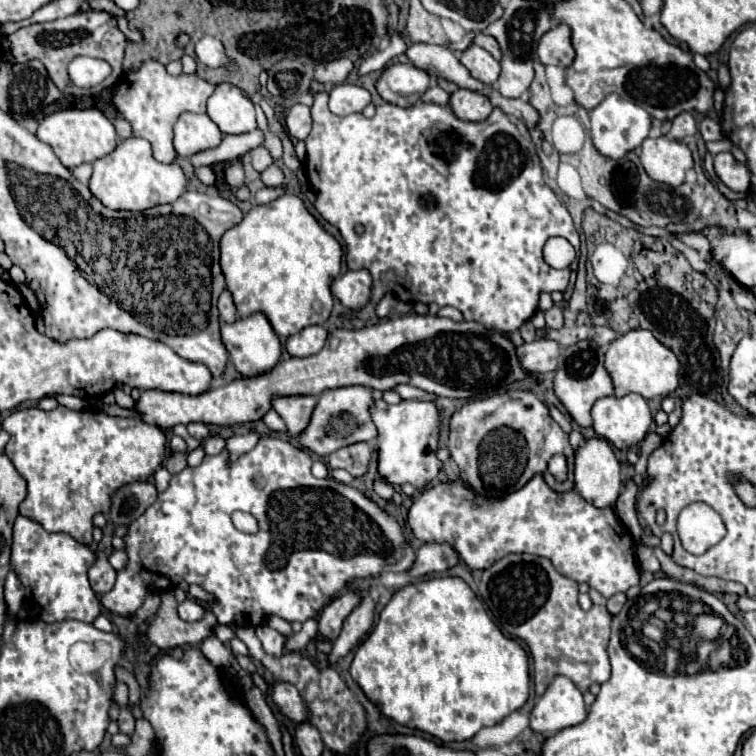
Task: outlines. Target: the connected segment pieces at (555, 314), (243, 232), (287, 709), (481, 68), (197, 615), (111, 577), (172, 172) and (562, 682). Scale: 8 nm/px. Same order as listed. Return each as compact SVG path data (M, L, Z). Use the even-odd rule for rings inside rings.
M555 304L551 306L547 312L545 312L545 320L547 320L547 326L549 328L561 328L563 326L563 312L561 308Z
M295 194L255 206L235 228L229 228L221 238L221 270L227 280L227 290L233 294L239 318L253 312L263 312L279 336L293 336L311 324L323 324L333 308L331 284L341 276L343 248L319 220L307 210L305 202Z
M275 682L271 688L271 700L295 724L307 720L307 708L303 706L303 700L301 700L301 696L293 684Z
M471 44L467 50L463 50L461 64L471 72L473 78L481 80L487 86L491 86L501 72L501 64L485 48L479 48L477 44Z
M185 598L179 604L179 618L181 620L185 620L185 622L197 622L197 620L203 620L203 616L205 616L205 608L197 600Z
M99 554L97 562L89 568L91 588L101 596L115 586L115 576L117 576L117 570L109 564L109 560L103 554Z
M125 138L119 146L93 162L89 190L113 210L147 210L157 204L173 204L185 190L185 174L177 164L159 164L151 152L149 140Z
M555 676L529 714L531 728L541 734L557 734L587 718L583 694L565 676Z

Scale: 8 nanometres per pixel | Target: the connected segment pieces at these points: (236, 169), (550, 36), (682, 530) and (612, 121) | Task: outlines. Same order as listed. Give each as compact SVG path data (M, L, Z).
M231 164L229 170L225 170L225 178L231 186L243 186L243 180L245 180L243 166L241 164Z
M555 24L539 40L537 54L543 64L555 64L561 68L569 66L575 58L575 50L571 44L571 28L567 28L567 24Z
M695 502L680 512L677 532L683 548L694 555L700 555L725 536L725 524L711 506Z
M609 94L597 108L593 108L591 116L591 138L595 148L609 158L623 158L627 152L637 148L651 130L651 116L637 104L623 100L619 94Z

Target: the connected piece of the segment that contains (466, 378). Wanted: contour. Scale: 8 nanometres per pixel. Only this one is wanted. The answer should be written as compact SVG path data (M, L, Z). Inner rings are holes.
M407 314L407 316L389 318L371 328L367 326L361 330L333 330L333 332L329 332L323 350L313 356L289 358L289 360L277 362L277 366L265 374L257 374L251 378L239 378L221 388L209 388L207 392L203 392L199 396L145 390L141 394L135 410L141 414L143 422L155 424L159 428L173 428L175 424L189 424L189 422L231 426L231 424L261 420L263 414L271 408L271 400L275 396L293 396L293 394L319 396L323 390L343 388L343 386L353 386L353 384L361 384L361 386L375 388L375 390L395 388L397 384L411 384L411 386L417 386L435 396L449 396L449 398L461 398L461 400L483 400L485 396L497 394L501 388L511 386L513 382L519 382L529 376L531 374L519 364L519 358L515 356L515 344L507 334L487 328L479 322L469 322L469 320L455 322L451 318L439 318L439 316L431 316L431 314L427 314L427 316Z

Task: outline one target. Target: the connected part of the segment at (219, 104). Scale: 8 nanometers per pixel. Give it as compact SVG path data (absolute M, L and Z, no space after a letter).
M219 84L207 102L209 118L223 134L245 134L257 128L255 104L235 84Z

